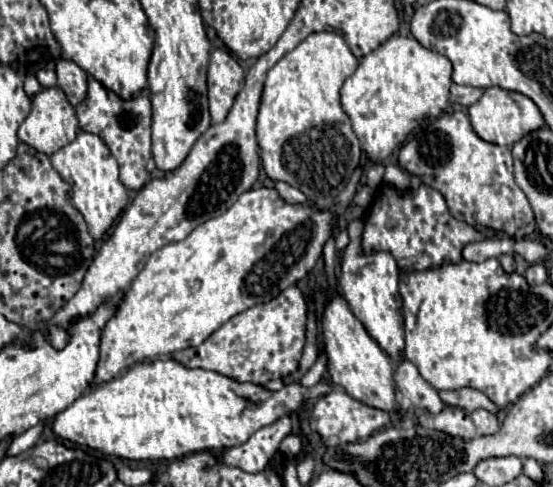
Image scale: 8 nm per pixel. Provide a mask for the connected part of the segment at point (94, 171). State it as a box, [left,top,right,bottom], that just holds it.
[50,131,128,239]

